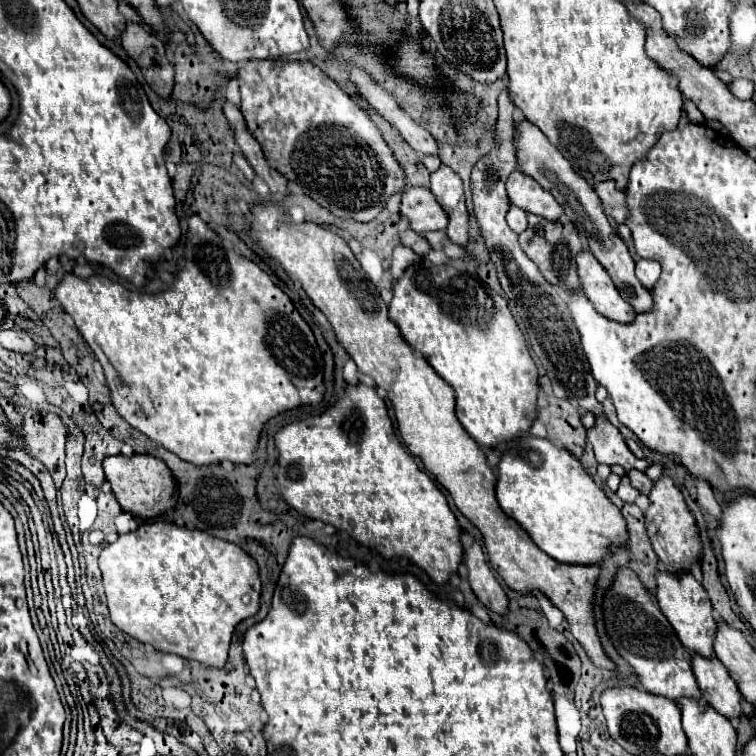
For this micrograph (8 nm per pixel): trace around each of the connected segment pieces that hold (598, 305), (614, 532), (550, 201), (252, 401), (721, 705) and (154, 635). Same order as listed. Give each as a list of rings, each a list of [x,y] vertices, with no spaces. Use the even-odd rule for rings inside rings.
[[[584,250],[576,256],[576,262],[578,262],[578,276],[582,282],[582,292],[594,304],[596,312],[608,320],[632,324],[636,318],[634,308],[630,308],[630,304],[622,300],[608,272],[594,258],[594,254],[590,250]]]
[[[524,436],[516,442],[516,446],[506,456],[502,456],[498,464],[496,496],[498,496],[502,510],[528,532],[528,536],[534,540],[534,544],[540,550],[544,550],[558,562],[584,564],[584,566],[600,564],[606,548],[612,550],[616,546],[628,544],[626,520],[622,512],[606,498],[604,490],[582,468],[578,458],[574,458],[568,450],[554,446],[550,440],[542,440],[536,436]]]
[[[512,172],[506,182],[506,188],[514,206],[552,222],[564,222],[562,206],[554,200],[550,192],[538,186],[536,180],[524,176],[522,172]]]
[[[194,214],[188,220],[188,236],[186,236],[186,254],[184,254],[184,258],[186,258],[186,266],[178,272],[176,282],[170,286],[170,290],[160,292],[160,294],[130,292],[122,284],[112,282],[104,276],[92,276],[88,280],[82,280],[74,274],[66,274],[56,288],[56,298],[62,304],[62,308],[74,318],[76,328],[80,330],[80,334],[88,342],[88,346],[102,360],[104,374],[108,378],[108,388],[110,388],[110,394],[112,394],[112,402],[118,408],[120,416],[126,418],[136,430],[146,434],[156,444],[168,448],[170,452],[174,452],[182,460],[198,464],[198,466],[210,464],[210,462],[222,462],[222,460],[230,460],[234,464],[254,464],[256,462],[254,452],[258,448],[260,432],[270,418],[274,418],[280,412],[298,408],[298,406],[322,402],[324,392],[326,392],[322,352],[316,344],[316,338],[314,338],[310,326],[298,314],[298,310],[294,308],[290,298],[252,260],[236,254],[234,250],[224,248],[220,236],[198,214]]]
[[[694,654],[692,662],[694,662],[692,664],[694,676],[698,680],[704,700],[722,716],[740,718],[742,696],[736,688],[736,682],[730,678],[728,670],[716,658],[702,658]]]
[[[148,522],[142,524],[138,530],[128,532],[128,534],[120,534],[118,540],[114,544],[108,544],[102,554],[100,554],[100,570],[104,576],[104,588],[106,588],[106,600],[108,600],[108,608],[110,608],[110,618],[112,622],[126,634],[130,634],[132,638],[136,638],[138,642],[144,644],[152,644],[156,650],[160,652],[170,652],[176,656],[182,656],[186,660],[196,660],[202,662],[206,666],[212,668],[222,668],[226,664],[228,658],[228,646],[232,640],[232,634],[236,630],[236,626],[244,620],[254,616],[260,610],[260,592],[262,592],[262,580],[260,580],[260,572],[258,572],[258,564],[254,564],[254,558],[250,554],[246,554],[242,548],[238,548],[236,544],[230,544],[226,540],[220,540],[216,536],[210,536],[202,530],[188,530],[184,526],[176,526],[170,522]]]

